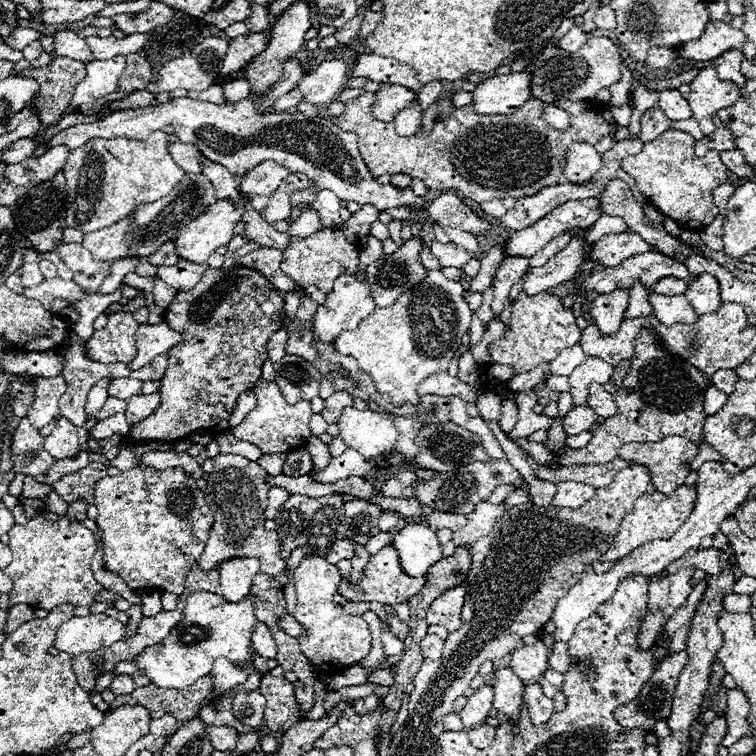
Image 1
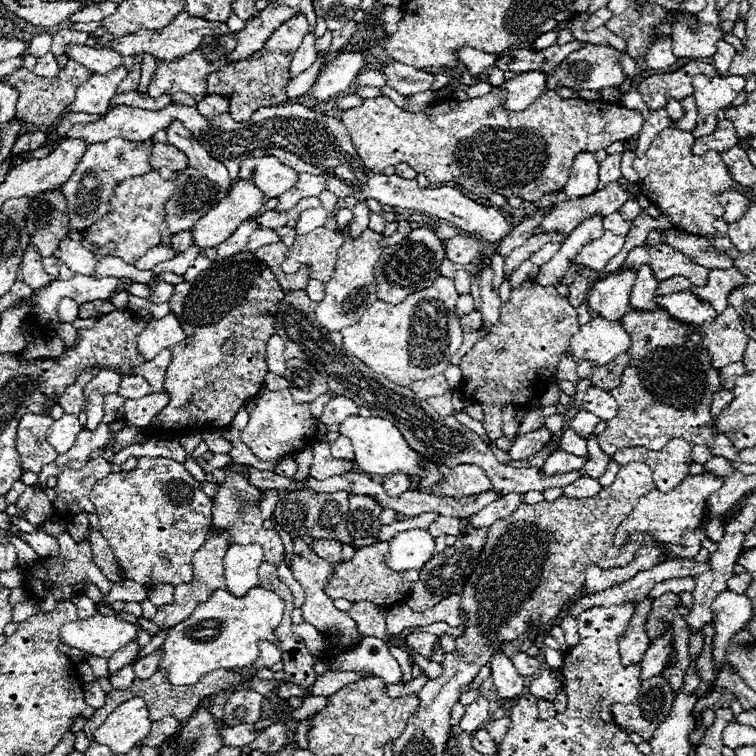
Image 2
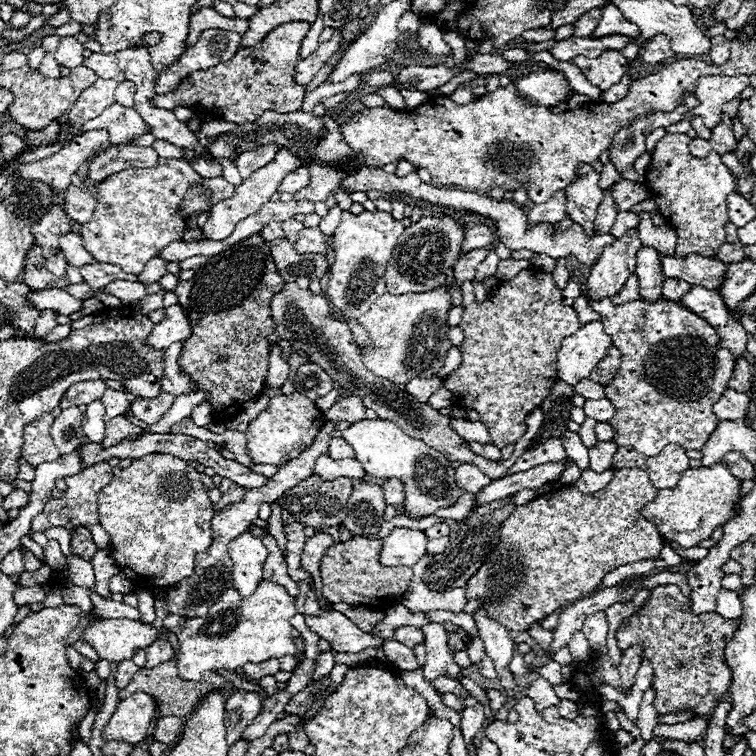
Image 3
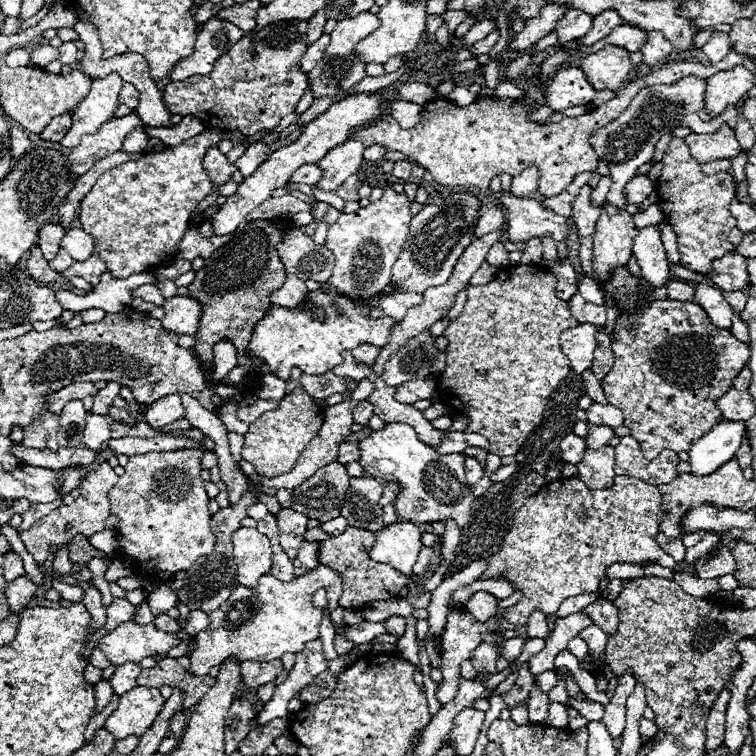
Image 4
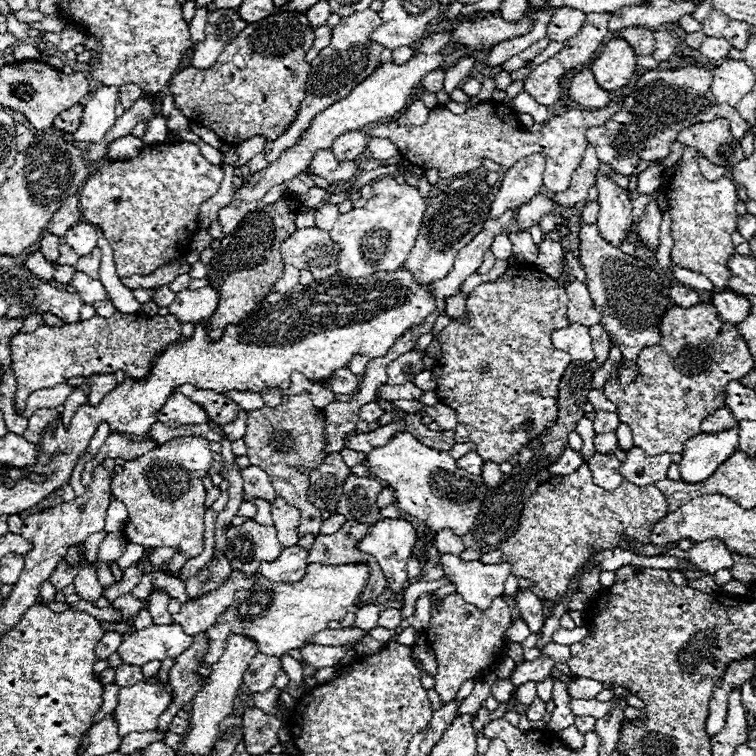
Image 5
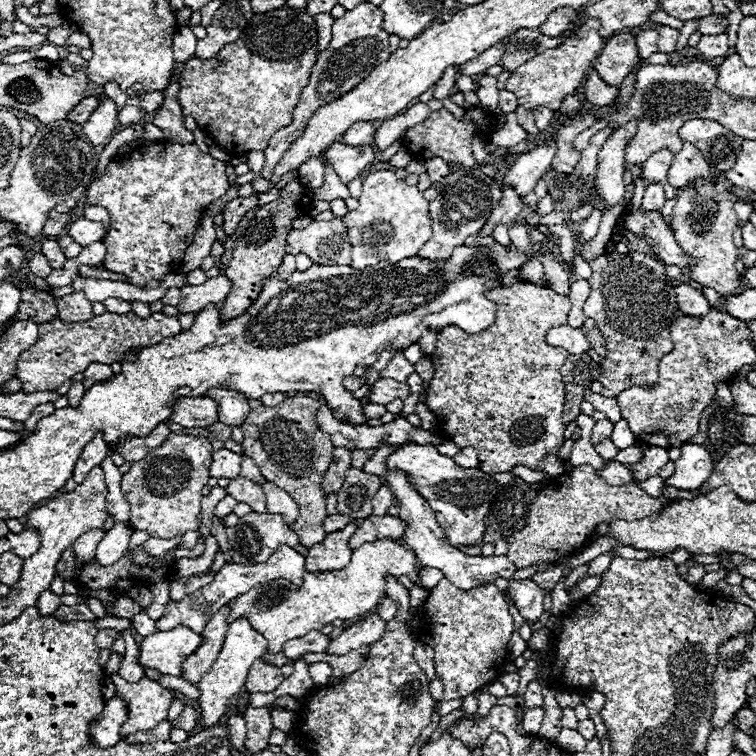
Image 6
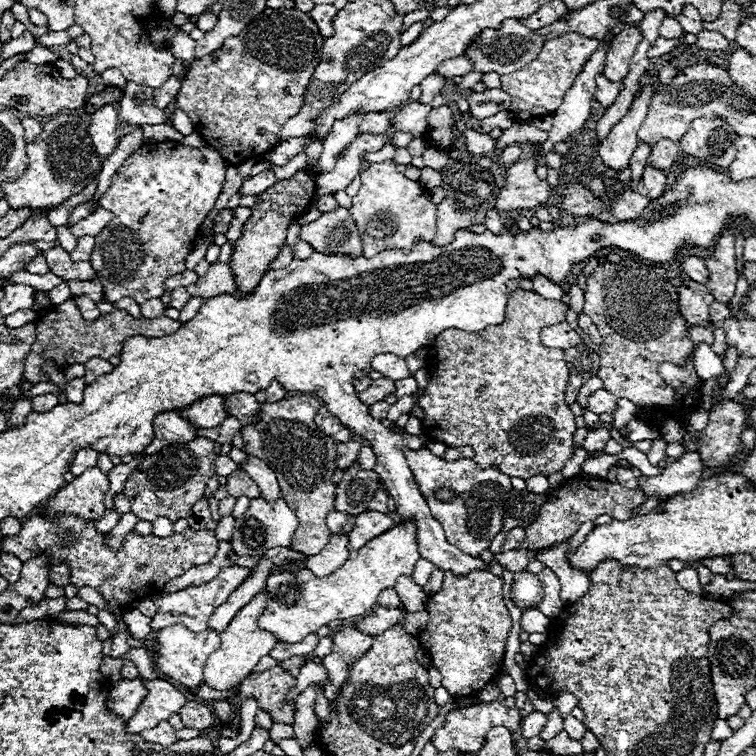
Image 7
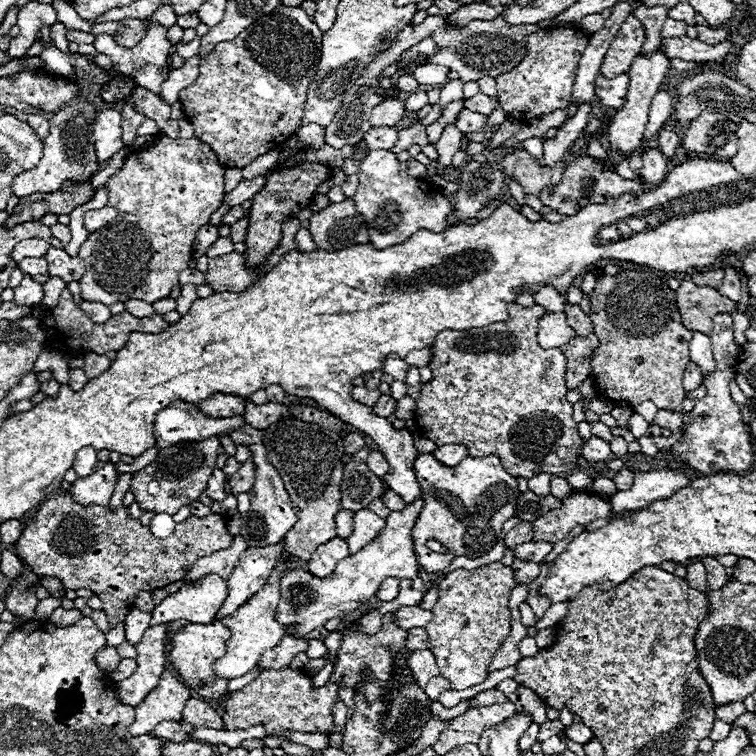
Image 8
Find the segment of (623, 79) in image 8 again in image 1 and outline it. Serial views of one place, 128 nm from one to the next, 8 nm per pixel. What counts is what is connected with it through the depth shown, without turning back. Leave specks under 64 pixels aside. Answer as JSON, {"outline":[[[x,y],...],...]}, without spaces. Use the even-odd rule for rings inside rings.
{"outline":[[[528,72],[488,78],[472,92],[476,114],[514,114],[526,100],[530,100]]]}

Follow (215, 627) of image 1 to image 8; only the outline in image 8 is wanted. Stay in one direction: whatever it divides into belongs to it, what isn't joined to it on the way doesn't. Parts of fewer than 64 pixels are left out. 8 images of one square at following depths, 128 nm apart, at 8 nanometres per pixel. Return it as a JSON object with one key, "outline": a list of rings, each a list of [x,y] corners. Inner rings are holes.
{"outline":[[[418,498],[404,510],[390,512],[386,518],[386,528],[368,546],[364,546],[364,550],[340,560],[328,578],[316,578],[308,574],[308,570],[288,570],[280,582],[276,620],[286,628],[296,626],[296,638],[304,638],[308,632],[322,628],[330,618],[342,618],[366,604],[372,596],[376,596],[384,578],[416,578],[418,560],[414,552],[412,528],[422,506],[424,500]]]}

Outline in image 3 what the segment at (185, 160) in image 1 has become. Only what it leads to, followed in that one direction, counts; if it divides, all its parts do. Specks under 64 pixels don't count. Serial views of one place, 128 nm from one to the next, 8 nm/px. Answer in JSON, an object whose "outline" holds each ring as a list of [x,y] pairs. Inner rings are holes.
{"outline":[[[120,144],[120,146],[110,146],[108,152],[100,154],[94,158],[90,166],[90,176],[88,182],[98,182],[106,178],[108,174],[120,172],[128,166],[136,168],[152,168],[160,160],[158,152],[148,146],[134,146],[134,144]]]}

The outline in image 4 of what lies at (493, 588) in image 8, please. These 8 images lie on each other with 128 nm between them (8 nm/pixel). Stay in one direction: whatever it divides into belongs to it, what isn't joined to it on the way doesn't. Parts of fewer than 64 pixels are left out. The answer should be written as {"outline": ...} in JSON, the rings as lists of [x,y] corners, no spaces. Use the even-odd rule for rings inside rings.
{"outline":[[[450,610],[448,622],[442,634],[442,676],[444,682],[438,686],[436,698],[440,704],[452,702],[458,692],[458,678],[460,678],[460,664],[472,658],[472,652],[478,648],[482,632],[498,632],[500,618],[494,616],[486,624],[474,620],[468,610]]]}

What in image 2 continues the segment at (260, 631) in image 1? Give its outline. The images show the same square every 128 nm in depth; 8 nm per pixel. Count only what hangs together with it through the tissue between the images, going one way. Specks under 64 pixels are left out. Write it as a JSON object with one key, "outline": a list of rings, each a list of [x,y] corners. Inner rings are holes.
{"outline":[[[260,642],[260,658],[254,662],[254,668],[270,668],[272,664],[280,662],[282,660],[282,654],[280,650],[276,648],[276,644],[272,642]]]}

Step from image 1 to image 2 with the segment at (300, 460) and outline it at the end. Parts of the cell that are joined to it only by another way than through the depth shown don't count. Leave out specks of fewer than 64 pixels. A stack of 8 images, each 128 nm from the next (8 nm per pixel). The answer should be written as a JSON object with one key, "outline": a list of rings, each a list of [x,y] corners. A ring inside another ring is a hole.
{"outline":[[[284,460],[284,462],[280,462],[278,466],[276,466],[276,474],[280,474],[280,476],[286,476],[286,478],[292,478],[294,474],[296,474],[296,470],[298,470],[298,464],[296,464],[296,460]]]}

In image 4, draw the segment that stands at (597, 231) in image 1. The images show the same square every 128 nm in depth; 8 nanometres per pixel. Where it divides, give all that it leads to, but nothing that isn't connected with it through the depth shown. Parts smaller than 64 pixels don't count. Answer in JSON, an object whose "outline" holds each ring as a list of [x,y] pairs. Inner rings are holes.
{"outline":[[[650,204],[644,212],[634,214],[632,218],[634,218],[634,224],[636,224],[638,228],[650,226],[650,224],[658,224],[658,222],[664,222],[664,214],[662,214],[662,210],[660,210],[656,204]]]}

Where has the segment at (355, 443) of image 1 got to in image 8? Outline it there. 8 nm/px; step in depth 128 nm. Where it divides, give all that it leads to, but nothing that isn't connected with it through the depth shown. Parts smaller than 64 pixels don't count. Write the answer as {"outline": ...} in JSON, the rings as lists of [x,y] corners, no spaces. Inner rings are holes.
{"outline":[[[420,454],[414,460],[414,470],[424,498],[424,508],[412,530],[418,564],[427,572],[438,572],[458,556],[480,558],[492,550],[500,538],[502,524],[514,516],[516,498],[520,496],[516,478],[502,468],[500,458],[468,456],[458,466],[444,466],[436,462],[432,454]],[[428,538],[440,540],[446,546],[446,551],[436,553],[428,550],[424,546]]]}

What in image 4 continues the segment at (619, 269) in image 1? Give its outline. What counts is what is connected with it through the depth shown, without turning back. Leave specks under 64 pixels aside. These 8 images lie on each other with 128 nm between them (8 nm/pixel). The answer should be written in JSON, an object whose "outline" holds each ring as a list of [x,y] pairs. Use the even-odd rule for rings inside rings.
{"outline":[[[728,252],[722,258],[716,258],[712,262],[712,274],[706,274],[718,288],[726,292],[746,290],[748,288],[748,272],[746,272],[746,260],[740,258],[740,254]]]}

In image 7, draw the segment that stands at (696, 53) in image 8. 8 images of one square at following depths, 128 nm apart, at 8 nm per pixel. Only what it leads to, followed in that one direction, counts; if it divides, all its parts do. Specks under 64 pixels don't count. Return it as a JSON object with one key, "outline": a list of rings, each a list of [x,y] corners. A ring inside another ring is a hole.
{"outline":[[[656,38],[652,48],[648,50],[648,58],[660,58],[662,54],[670,54],[678,46],[678,40],[666,40],[666,38]]]}

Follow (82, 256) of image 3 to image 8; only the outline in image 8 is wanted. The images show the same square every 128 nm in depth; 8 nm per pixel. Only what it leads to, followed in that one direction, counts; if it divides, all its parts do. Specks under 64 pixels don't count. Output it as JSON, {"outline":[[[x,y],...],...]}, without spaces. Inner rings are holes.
{"outline":[[[104,206],[104,208],[100,208],[100,210],[90,210],[90,212],[84,214],[84,228],[86,228],[88,232],[96,232],[96,230],[102,228],[104,224],[108,224],[116,214],[118,214],[118,212],[116,212],[116,208],[112,208],[112,206]]]}

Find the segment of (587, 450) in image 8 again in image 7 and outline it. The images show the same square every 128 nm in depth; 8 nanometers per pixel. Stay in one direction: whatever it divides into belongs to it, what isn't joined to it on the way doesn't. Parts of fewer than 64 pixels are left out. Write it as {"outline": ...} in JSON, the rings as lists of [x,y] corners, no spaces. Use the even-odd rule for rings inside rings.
{"outline":[[[598,428],[598,430],[590,430],[588,432],[588,436],[586,436],[586,440],[584,440],[584,448],[588,450],[588,452],[602,452],[602,448],[604,448],[604,444],[610,440],[610,432],[606,430],[606,428]]]}

